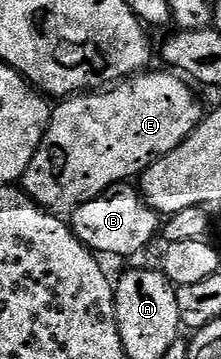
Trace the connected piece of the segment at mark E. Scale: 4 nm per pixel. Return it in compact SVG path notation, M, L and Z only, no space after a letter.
M153 73L134 74L132 78L96 92L78 92L52 107L43 140L20 181L25 193L38 206L44 206L50 212L72 212L87 200L108 192L117 182L129 182L144 174L152 162L167 156L167 152L179 148L179 144L191 136L203 117L201 102L193 95L194 87L176 73Z

